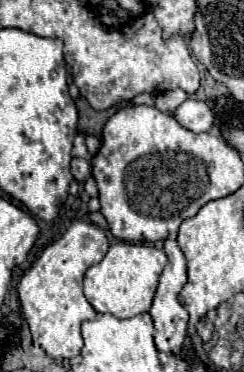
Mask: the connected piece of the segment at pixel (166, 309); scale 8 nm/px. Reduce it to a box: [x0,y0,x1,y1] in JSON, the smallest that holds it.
[149,240,187,352]

